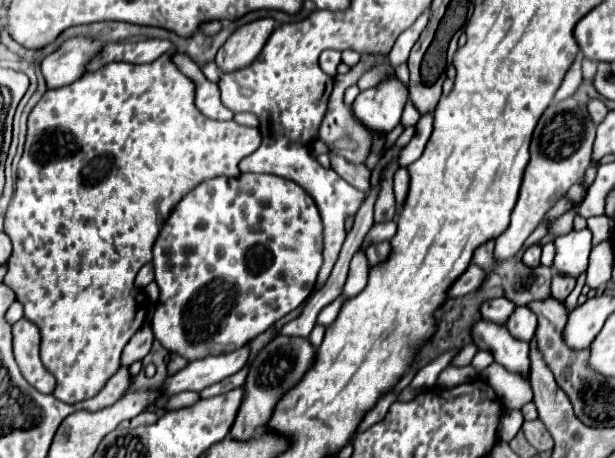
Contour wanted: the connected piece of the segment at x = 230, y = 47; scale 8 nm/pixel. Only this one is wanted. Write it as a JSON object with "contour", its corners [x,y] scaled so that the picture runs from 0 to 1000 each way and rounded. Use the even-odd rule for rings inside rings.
{"contour":[[[416,41],[410,50],[390,55],[371,90],[358,103],[351,120],[351,142],[358,155],[387,155],[407,142],[420,116],[426,111],[429,94],[436,90],[439,72],[446,68],[446,41]]]}

